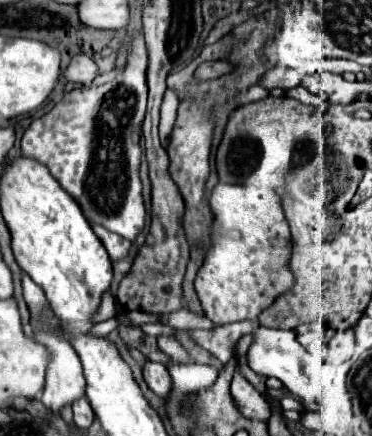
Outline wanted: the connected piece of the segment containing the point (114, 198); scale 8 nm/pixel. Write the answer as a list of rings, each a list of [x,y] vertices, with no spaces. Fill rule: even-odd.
[[[139,33],[129,43],[129,61],[125,69],[109,83],[99,87],[77,87],[63,95],[63,99],[43,117],[35,119],[21,139],[21,153],[45,163],[51,175],[61,183],[61,187],[77,199],[85,217],[93,223],[103,225],[105,229],[133,241],[145,225],[145,207],[141,197],[139,181],[139,163],[141,163],[141,123],[145,117],[147,105],[147,81],[145,73],[149,67],[147,47],[143,33]]]

